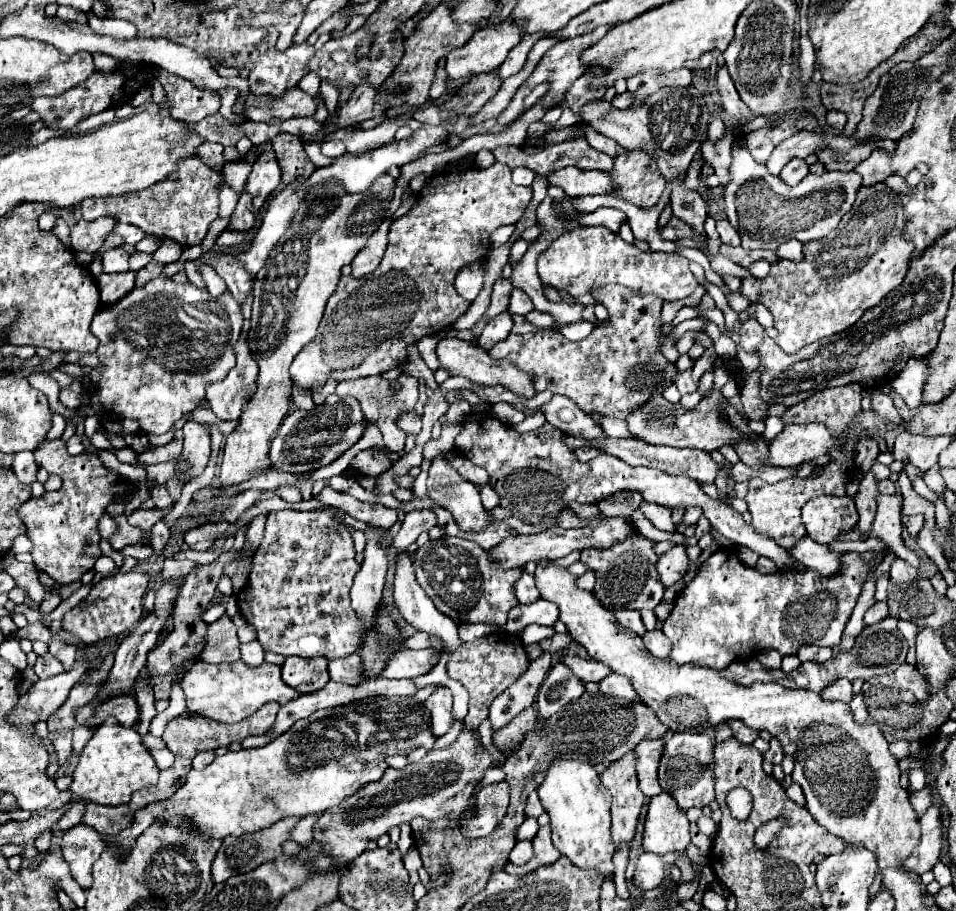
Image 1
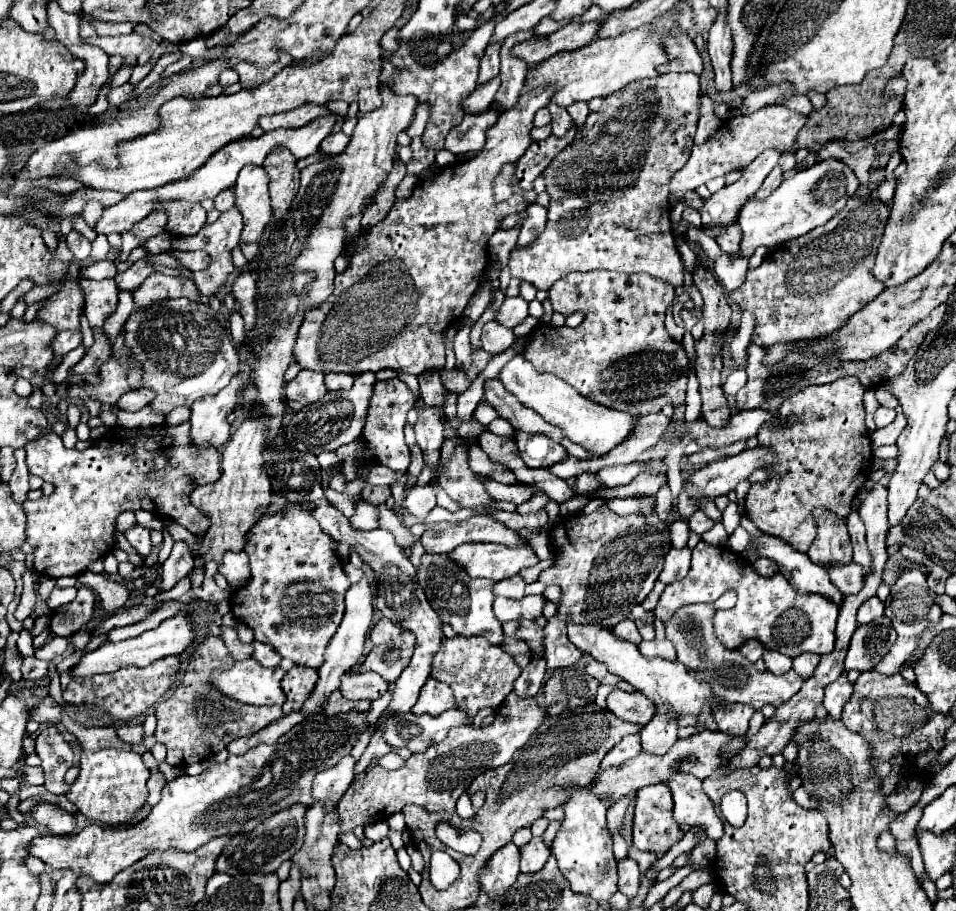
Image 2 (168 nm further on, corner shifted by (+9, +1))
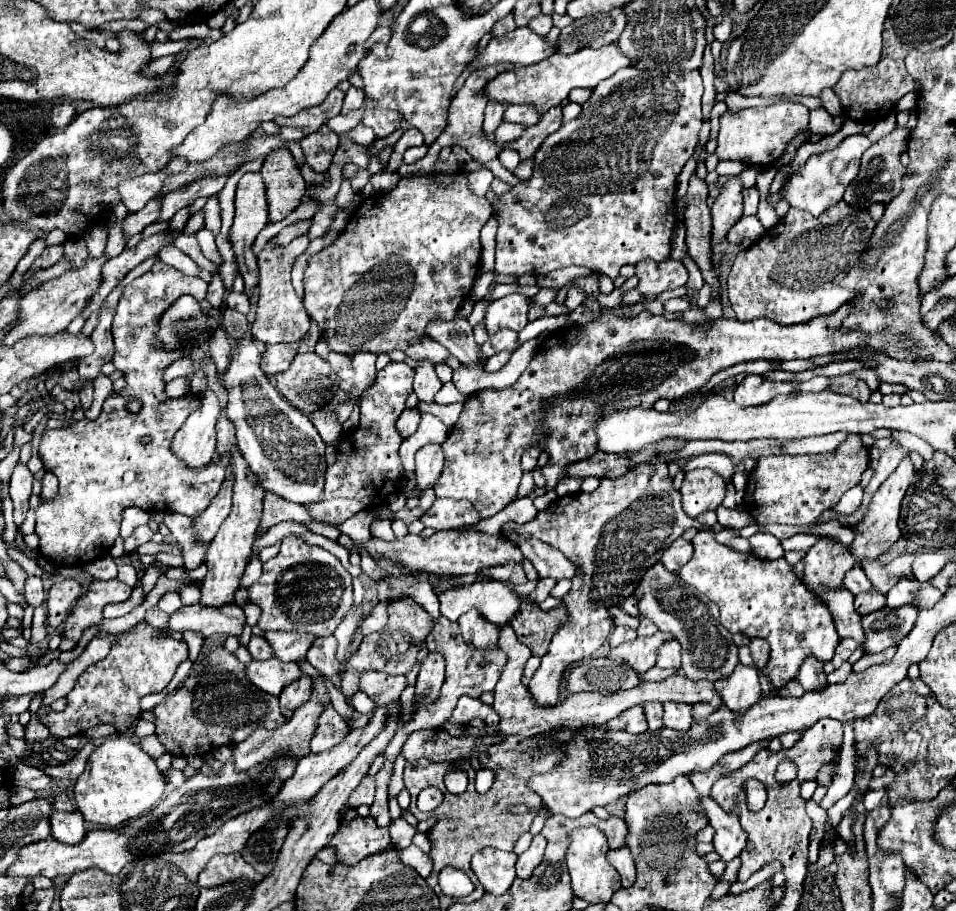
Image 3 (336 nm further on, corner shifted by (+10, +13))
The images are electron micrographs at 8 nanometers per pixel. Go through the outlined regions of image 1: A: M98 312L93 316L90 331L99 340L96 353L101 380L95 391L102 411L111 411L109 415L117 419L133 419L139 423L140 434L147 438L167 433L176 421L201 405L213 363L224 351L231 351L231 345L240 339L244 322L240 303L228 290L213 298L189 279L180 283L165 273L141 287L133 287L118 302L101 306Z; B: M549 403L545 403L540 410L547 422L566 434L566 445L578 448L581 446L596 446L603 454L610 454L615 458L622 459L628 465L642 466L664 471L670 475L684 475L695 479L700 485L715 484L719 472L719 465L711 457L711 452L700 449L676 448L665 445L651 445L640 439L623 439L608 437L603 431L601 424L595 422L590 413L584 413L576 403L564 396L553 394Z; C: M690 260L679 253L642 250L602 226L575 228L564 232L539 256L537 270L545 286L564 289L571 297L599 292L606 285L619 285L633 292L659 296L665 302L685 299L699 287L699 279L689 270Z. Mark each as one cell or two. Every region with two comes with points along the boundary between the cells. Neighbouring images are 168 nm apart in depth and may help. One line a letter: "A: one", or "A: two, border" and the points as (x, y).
A: one
B: two, border (567, 435), (575, 435), (585, 439), (603, 439), (608, 437)
C: one

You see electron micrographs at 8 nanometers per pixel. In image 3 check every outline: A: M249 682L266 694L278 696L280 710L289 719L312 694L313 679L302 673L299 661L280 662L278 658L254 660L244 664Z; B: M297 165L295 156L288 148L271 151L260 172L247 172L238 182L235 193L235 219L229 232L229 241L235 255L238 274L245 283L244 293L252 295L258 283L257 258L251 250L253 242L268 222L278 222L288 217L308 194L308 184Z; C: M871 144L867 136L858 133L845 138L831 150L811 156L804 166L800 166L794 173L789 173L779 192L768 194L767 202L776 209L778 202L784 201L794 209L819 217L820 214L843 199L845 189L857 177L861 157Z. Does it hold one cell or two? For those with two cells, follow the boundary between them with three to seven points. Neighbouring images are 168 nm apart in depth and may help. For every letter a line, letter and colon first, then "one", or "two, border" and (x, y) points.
A: two, border (302, 675), (290, 681), (280, 691), (279, 696)
B: two, border (260, 172), (265, 186), (265, 197), (268, 207), (267, 218), (269, 221)
C: one

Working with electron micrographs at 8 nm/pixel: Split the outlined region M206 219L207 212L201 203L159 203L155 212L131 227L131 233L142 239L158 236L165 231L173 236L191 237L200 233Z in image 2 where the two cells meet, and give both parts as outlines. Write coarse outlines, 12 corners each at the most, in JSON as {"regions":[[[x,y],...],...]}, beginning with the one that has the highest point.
{"regions":[[[165,202],[165,231],[173,236],[197,235],[207,219],[201,203]],[[156,210],[143,218],[131,233],[152,238],[165,232],[166,211]]]}

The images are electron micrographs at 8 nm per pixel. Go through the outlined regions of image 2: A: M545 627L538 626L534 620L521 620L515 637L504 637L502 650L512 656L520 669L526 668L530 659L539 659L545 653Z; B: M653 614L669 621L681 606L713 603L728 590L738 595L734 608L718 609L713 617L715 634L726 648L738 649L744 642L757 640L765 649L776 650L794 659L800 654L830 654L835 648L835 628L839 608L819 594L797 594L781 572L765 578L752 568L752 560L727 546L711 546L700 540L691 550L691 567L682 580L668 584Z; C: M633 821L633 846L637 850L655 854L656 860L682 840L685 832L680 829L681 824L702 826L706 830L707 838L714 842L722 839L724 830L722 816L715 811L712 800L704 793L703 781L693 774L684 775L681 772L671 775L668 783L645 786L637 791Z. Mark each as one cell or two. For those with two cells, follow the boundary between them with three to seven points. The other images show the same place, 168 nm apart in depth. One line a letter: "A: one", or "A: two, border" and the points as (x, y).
A: two, border (514, 637), (522, 640), (528, 646), (530, 655), (533, 658)
B: one
C: two, border (667, 783), (672, 796), (672, 816), (679, 825)

